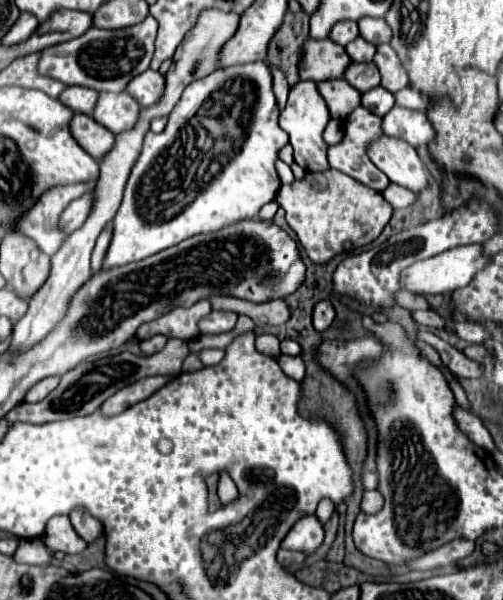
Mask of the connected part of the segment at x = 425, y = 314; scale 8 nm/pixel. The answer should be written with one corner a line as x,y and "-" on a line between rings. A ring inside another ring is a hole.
414,310
412,318
416,320
416,324
428,326
428,328
442,328
446,324
434,310

